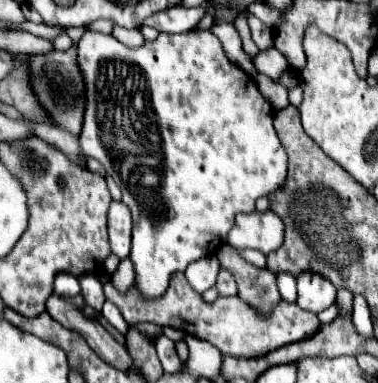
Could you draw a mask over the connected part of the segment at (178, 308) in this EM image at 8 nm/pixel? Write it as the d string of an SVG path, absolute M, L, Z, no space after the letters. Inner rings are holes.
M183 273L173 275L167 293L157 299L143 297L137 285L133 285L127 293L121 293L115 289L111 279L103 285L103 289L105 289L105 297L117 305L117 309L121 311L121 315L129 325L151 321L165 327L175 327L185 335L195 335L199 339L209 341L211 345L219 347L223 355L231 355L231 357L261 357L267 355L269 351L289 345L291 341L299 341L301 337L307 337L307 333L315 333L315 329L319 329L319 321L315 313L305 311L299 305L287 301L281 301L267 319L259 317L237 295L217 297L213 303L207 303L195 289L191 289Z

